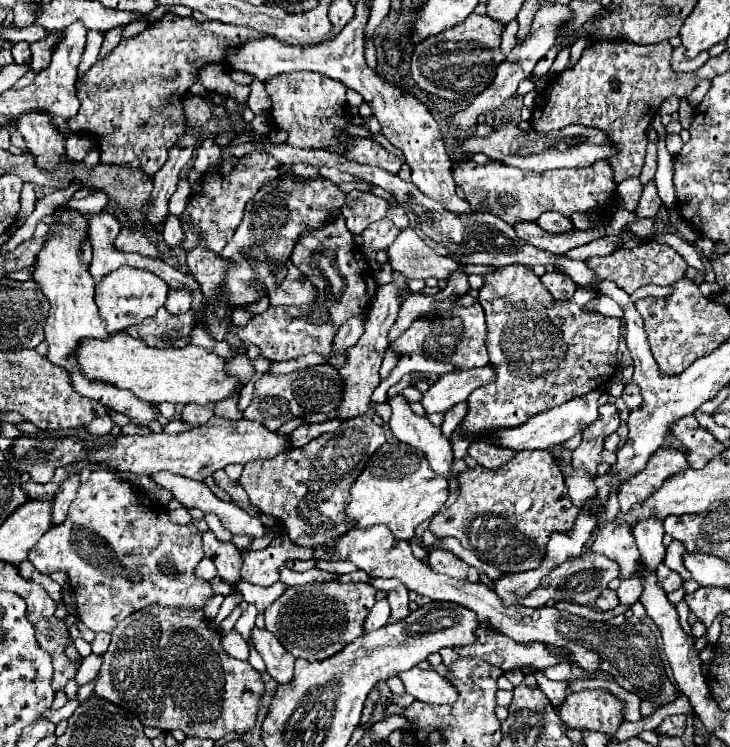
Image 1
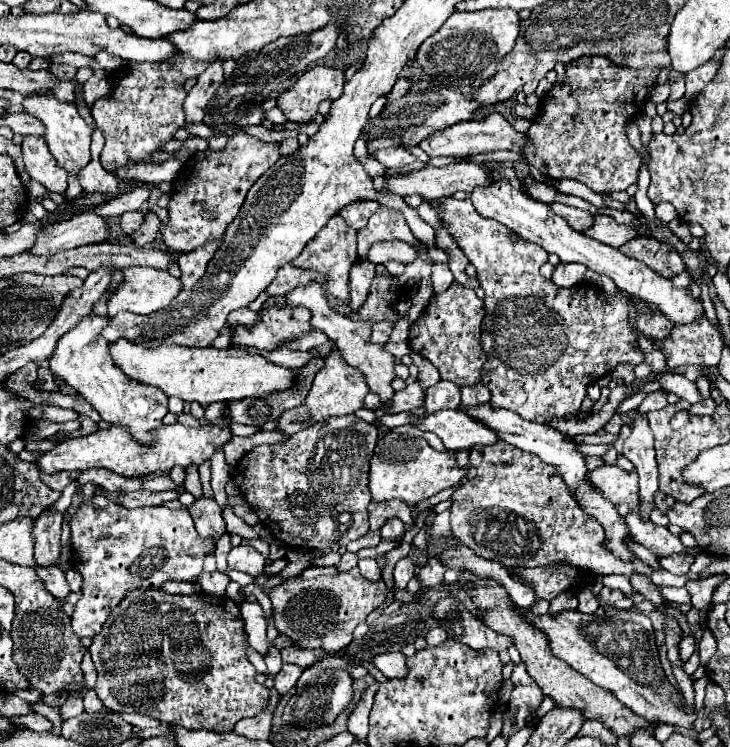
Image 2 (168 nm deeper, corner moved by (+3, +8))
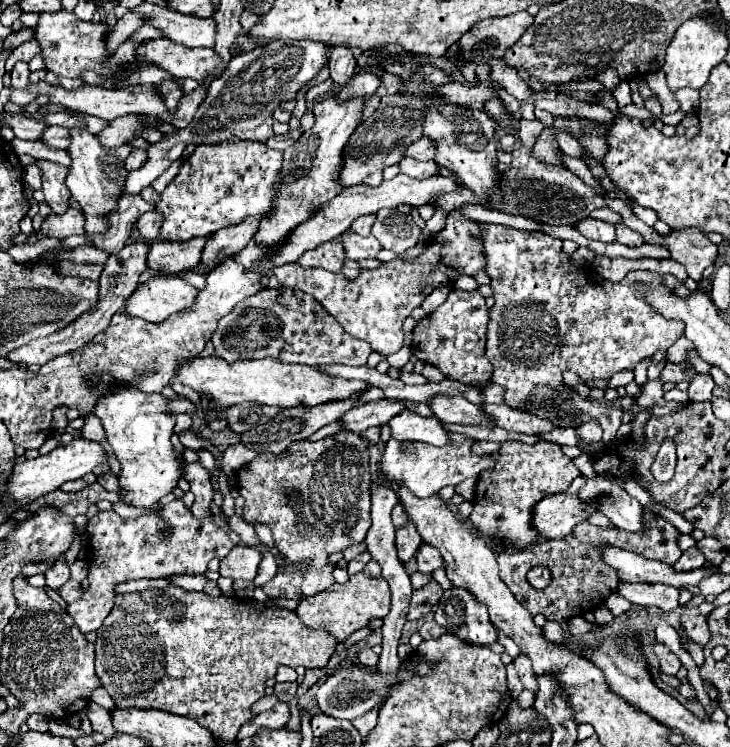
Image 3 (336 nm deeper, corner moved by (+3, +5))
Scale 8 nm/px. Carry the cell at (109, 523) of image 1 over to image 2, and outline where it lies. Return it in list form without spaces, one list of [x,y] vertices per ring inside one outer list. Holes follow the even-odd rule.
[[[85,483],[81,489],[81,505],[69,521],[73,567],[83,575],[83,595],[71,615],[73,633],[79,637],[95,637],[101,633],[103,623],[121,599],[135,589],[161,589],[165,581],[195,581],[203,573],[203,559],[213,551],[205,539],[195,531],[189,511],[171,511],[167,507],[139,507],[127,509],[117,505],[103,489],[95,483]]]

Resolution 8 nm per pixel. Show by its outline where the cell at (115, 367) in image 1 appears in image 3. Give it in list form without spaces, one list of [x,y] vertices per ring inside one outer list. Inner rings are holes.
[[[217,356],[209,358],[193,358],[193,362],[185,362],[181,370],[175,374],[183,384],[191,386],[199,394],[209,394],[211,404],[219,408],[227,408],[241,402],[259,402],[267,406],[279,408],[295,408],[295,406],[319,406],[333,400],[345,400],[353,394],[361,394],[369,388],[363,380],[343,380],[325,374],[315,366],[303,364],[287,364],[275,358],[263,360],[241,360],[227,364]]]

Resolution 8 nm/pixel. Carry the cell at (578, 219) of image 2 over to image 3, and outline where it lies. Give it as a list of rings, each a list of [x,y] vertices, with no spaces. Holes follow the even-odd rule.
[[[585,218],[583,222],[579,222],[575,226],[585,238],[589,240],[601,240],[601,242],[615,242],[617,236],[615,236],[615,226],[613,224],[607,224],[607,222],[601,222],[601,220],[593,220],[593,218]]]

